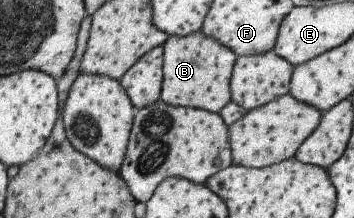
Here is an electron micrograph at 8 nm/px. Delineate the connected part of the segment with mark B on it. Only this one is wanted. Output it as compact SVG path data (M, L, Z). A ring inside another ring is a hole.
M201 30L187 36L169 36L164 47L164 80L160 99L170 106L185 106L187 108L201 108L210 112L219 113L222 107L232 101L230 92L230 78L232 69L237 59L234 51L219 43L216 39L205 35Z

